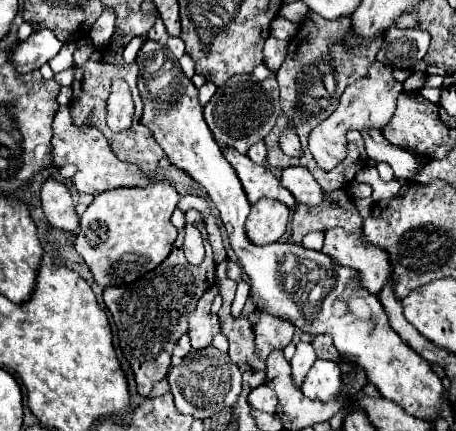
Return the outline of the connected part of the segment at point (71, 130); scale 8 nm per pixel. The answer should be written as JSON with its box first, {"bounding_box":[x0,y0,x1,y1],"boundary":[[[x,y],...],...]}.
{"bounding_box":[53,106,163,194],"boundary":[[[61,106],[59,112],[55,114],[53,120],[53,160],[55,166],[65,166],[65,164],[77,164],[79,170],[73,176],[73,184],[79,192],[87,192],[87,194],[95,194],[95,192],[105,192],[105,190],[113,190],[113,188],[121,188],[121,186],[149,186],[155,182],[163,182],[163,176],[147,176],[143,174],[143,170],[139,166],[121,162],[109,148],[105,136],[93,128],[93,126],[75,126],[69,106]]]}

